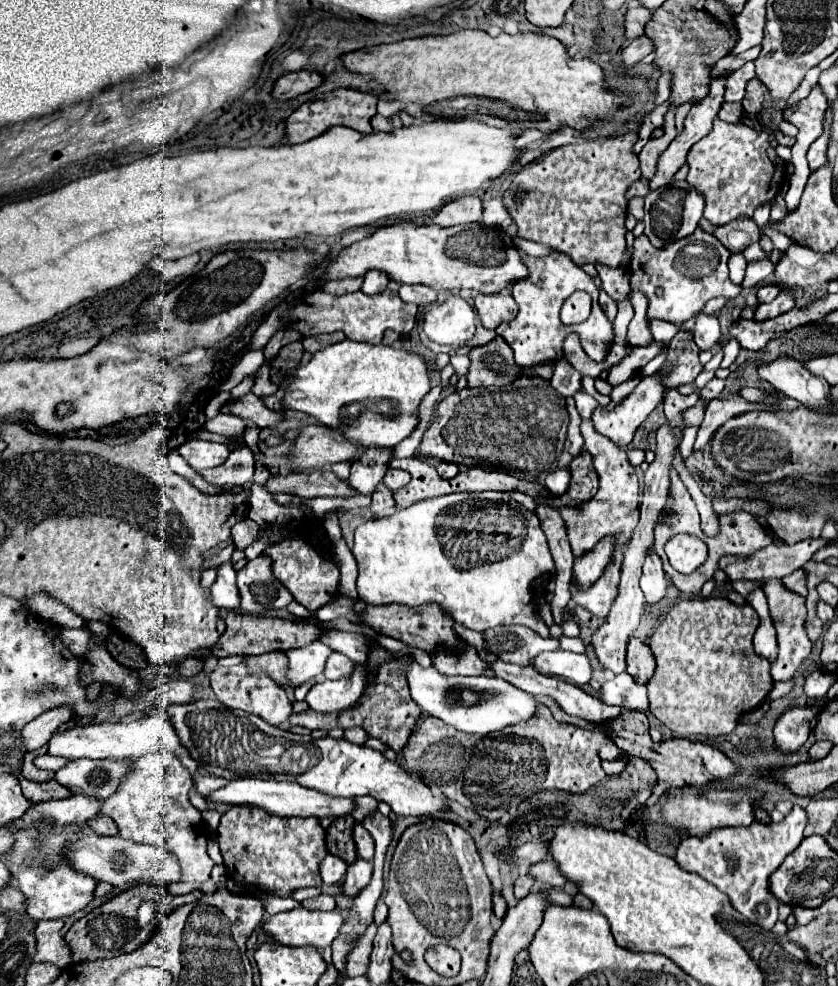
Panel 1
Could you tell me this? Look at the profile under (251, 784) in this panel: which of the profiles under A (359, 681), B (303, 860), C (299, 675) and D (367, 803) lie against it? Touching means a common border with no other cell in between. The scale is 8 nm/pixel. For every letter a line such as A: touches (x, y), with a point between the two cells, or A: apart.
A: apart
B: touches (274, 814)
C: apart
D: touches (353, 806)

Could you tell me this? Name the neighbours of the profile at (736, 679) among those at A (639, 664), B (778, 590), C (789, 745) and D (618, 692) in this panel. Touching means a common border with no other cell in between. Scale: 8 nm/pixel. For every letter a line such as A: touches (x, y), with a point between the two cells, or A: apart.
A: touches (654, 661)
B: touches (770, 674)
C: apart
D: touches (647, 696)

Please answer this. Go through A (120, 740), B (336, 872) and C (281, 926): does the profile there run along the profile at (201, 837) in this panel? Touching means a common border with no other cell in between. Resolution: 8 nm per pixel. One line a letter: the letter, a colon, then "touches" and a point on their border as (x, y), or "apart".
A: touches (163, 752)
B: apart
C: apart

